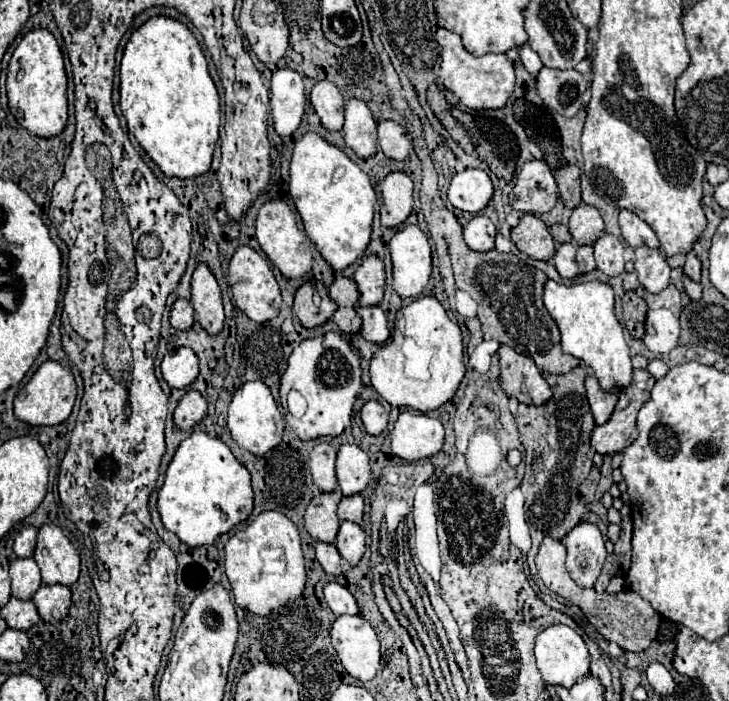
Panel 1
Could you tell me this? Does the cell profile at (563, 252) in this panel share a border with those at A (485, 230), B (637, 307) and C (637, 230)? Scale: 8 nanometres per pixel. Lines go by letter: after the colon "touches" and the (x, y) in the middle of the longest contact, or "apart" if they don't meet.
A: apart
B: apart
C: apart

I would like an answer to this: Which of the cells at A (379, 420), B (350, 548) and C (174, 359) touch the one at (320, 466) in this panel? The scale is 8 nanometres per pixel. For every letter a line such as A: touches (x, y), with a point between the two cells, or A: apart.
A: apart
B: apart
C: apart

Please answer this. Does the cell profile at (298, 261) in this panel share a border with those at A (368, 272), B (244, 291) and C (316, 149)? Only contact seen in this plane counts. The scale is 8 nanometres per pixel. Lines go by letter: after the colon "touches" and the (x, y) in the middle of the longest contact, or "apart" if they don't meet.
A: apart
B: touches (268, 260)
C: touches (307, 237)

